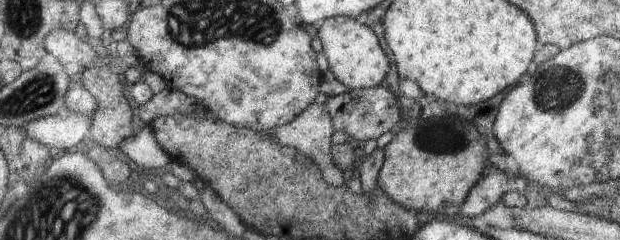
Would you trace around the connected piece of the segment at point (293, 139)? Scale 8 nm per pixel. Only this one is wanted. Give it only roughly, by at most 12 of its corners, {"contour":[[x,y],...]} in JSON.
{"contour":[[314,103],[294,122],[266,131],[310,158],[330,186],[345,187],[332,158],[328,108]]}

